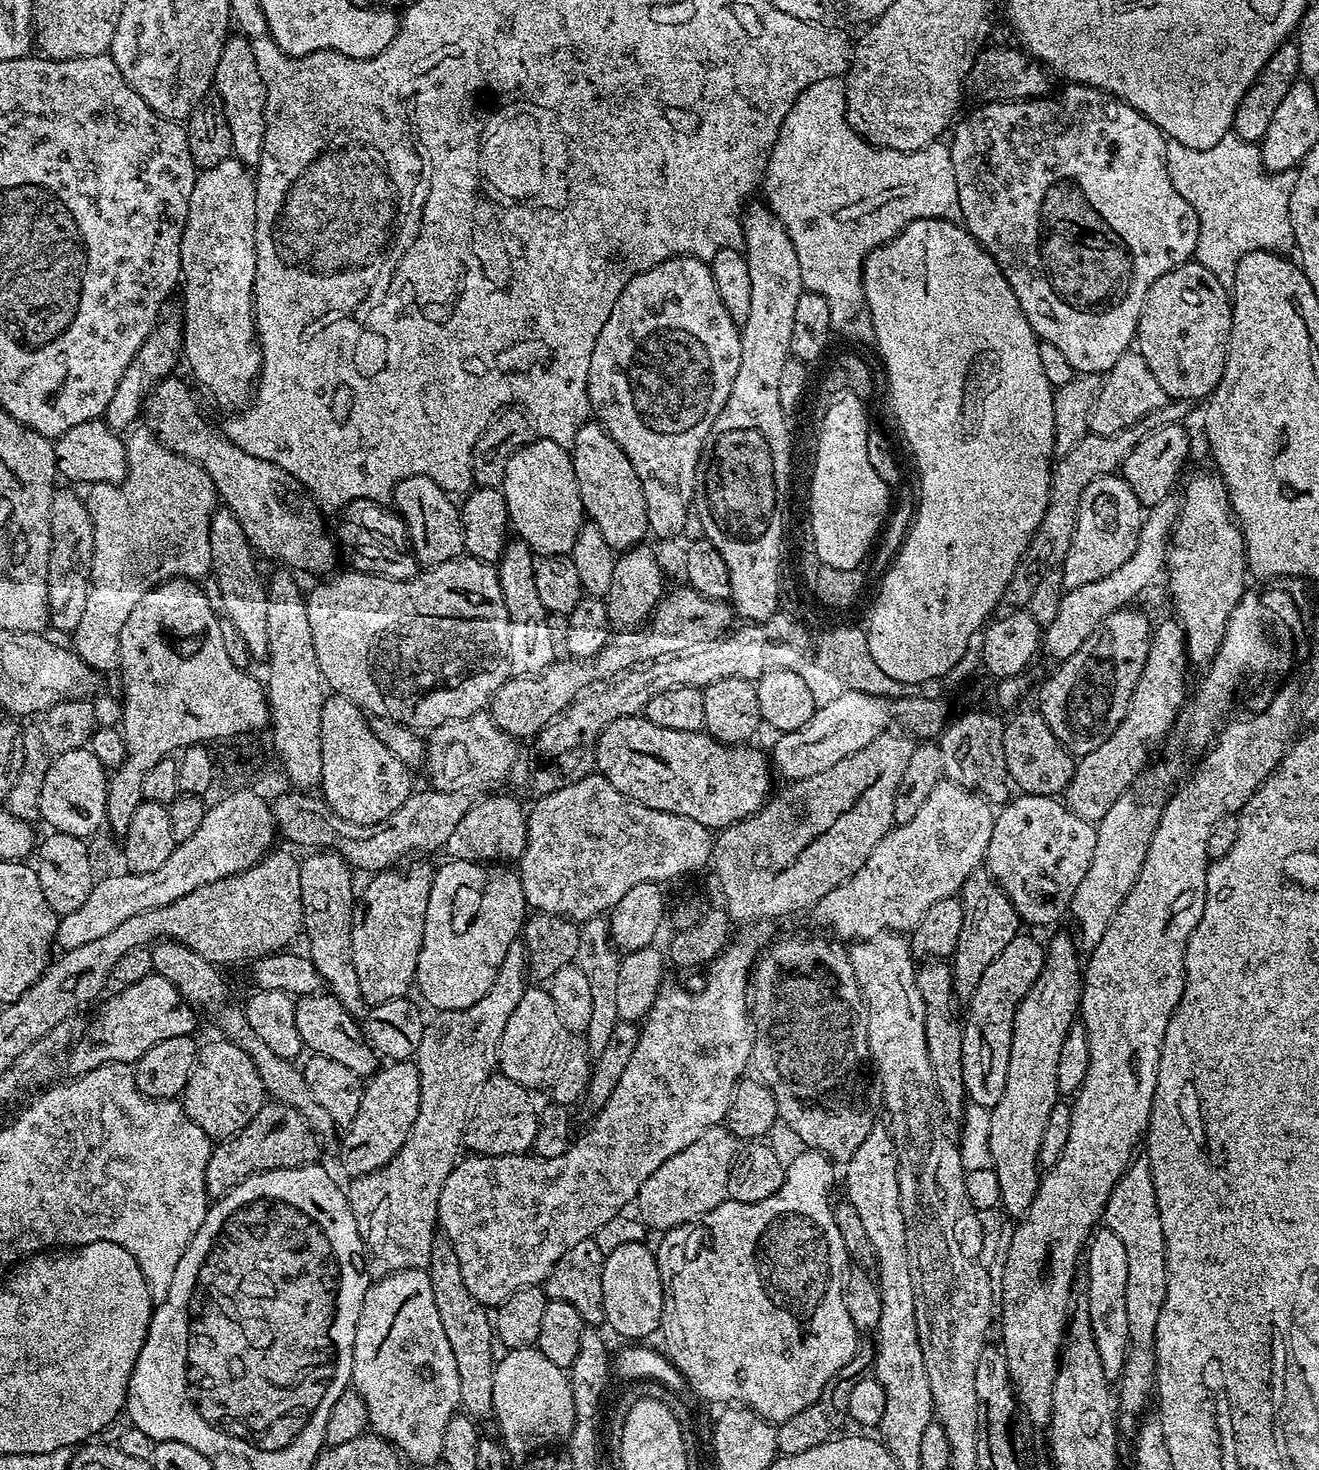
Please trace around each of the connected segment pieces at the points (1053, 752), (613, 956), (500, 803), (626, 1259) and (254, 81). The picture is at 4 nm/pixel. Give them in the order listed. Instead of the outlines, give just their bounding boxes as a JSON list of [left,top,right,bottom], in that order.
[[1003,709,1075,796],[575,915,622,1057],[444,796,528,863],[602,1243,664,1342],[211,35,264,162]]

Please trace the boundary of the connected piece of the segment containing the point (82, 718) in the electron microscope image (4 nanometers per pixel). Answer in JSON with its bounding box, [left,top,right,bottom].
[3,699,96,821]

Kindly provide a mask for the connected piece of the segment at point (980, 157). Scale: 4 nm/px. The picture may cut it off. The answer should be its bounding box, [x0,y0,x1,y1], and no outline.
[948,82,1198,374]

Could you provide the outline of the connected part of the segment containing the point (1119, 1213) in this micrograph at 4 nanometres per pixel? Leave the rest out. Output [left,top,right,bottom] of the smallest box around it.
[1102,1158,1168,1434]

